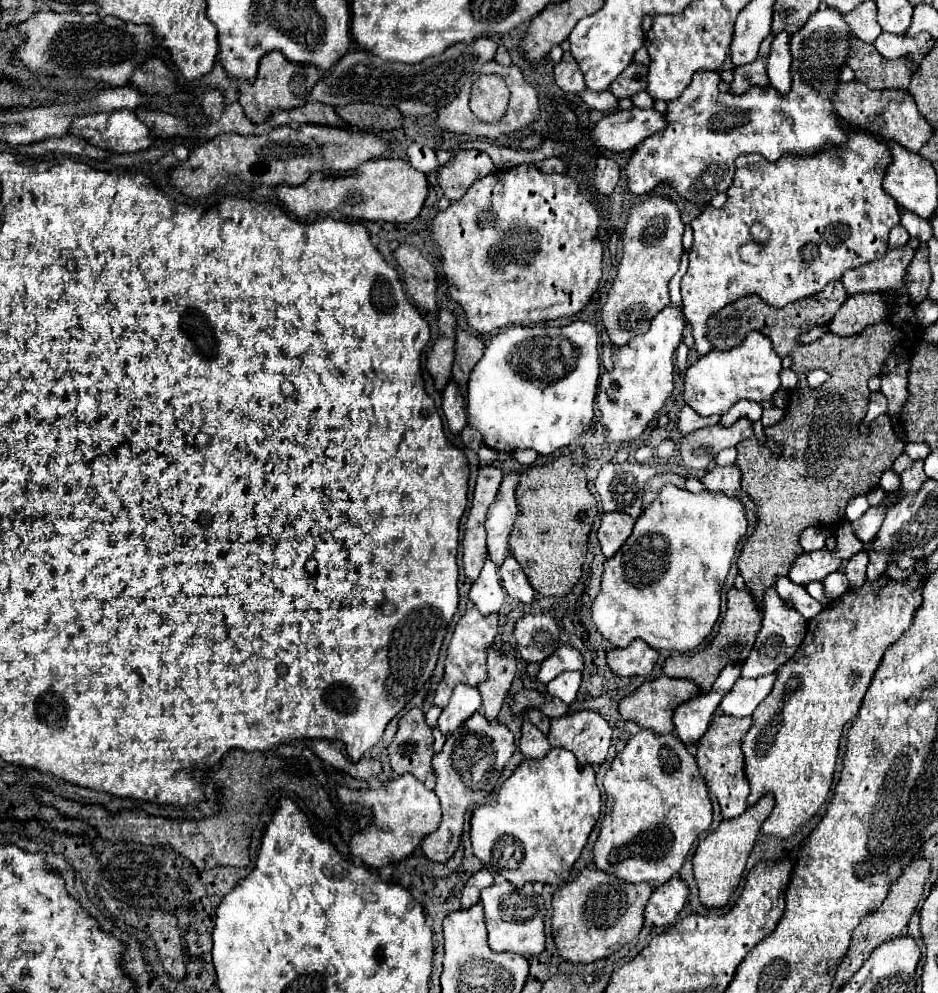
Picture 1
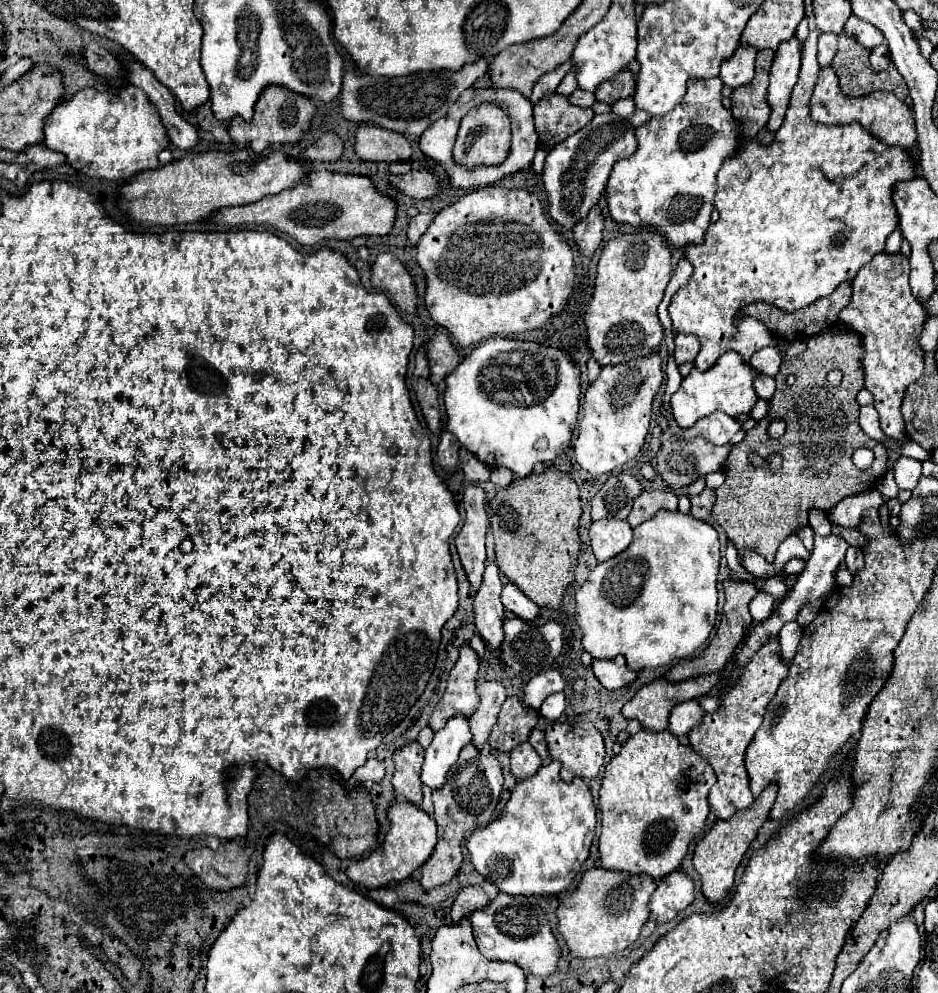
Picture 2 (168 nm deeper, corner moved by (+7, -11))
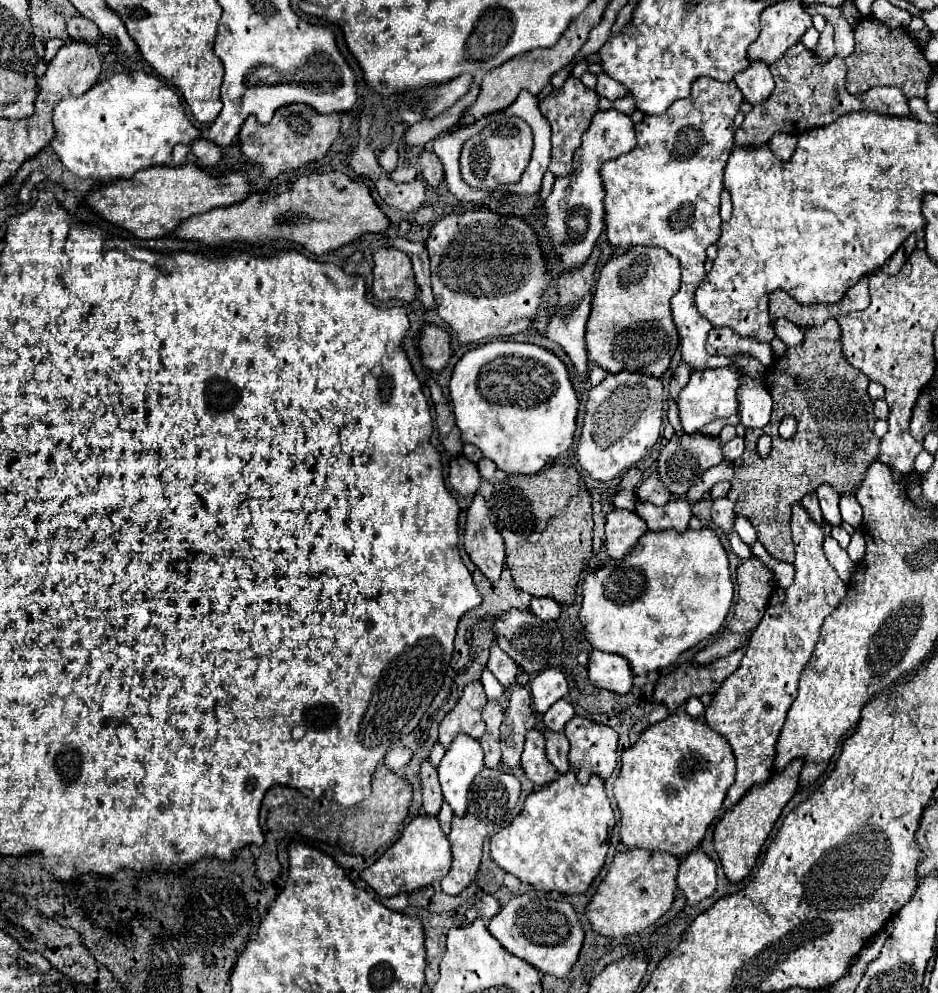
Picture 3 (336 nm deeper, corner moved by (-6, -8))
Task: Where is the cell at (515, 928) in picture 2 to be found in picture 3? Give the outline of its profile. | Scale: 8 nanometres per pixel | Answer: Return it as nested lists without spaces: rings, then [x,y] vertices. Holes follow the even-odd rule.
[[[528,895],[510,899],[502,911],[490,919],[488,931],[506,951],[532,963],[540,973],[554,977],[566,977],[570,973],[584,941],[582,925],[570,903]]]

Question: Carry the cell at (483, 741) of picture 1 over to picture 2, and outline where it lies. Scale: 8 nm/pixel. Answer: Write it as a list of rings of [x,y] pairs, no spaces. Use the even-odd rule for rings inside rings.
[[[473,744],[465,746],[461,750],[461,756],[455,768],[449,772],[445,786],[433,792],[439,842],[431,858],[425,862],[425,866],[421,866],[421,886],[425,890],[451,882],[451,878],[457,874],[463,862],[461,844],[465,836],[473,834],[477,828],[483,828],[493,820],[495,806],[501,798],[501,792],[503,792],[503,772],[497,758],[493,754],[485,754],[477,750]]]

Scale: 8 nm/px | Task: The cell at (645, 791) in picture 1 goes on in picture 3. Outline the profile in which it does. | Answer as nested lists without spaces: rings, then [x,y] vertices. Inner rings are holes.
[[[674,713],[664,721],[650,725],[638,741],[622,753],[622,769],[614,781],[614,797],[620,809],[620,839],[626,849],[664,851],[684,859],[700,845],[706,829],[716,819],[728,787],[734,783],[734,753],[720,735],[704,725],[704,719],[692,719],[686,713]]]

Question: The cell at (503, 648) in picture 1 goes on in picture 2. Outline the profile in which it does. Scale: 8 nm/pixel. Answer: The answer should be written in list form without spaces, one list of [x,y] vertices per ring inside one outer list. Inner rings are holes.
[[[479,682],[477,692],[479,692],[479,706],[477,712],[469,718],[469,726],[475,748],[483,748],[497,720],[501,704],[507,696],[505,696],[505,688],[499,682]]]

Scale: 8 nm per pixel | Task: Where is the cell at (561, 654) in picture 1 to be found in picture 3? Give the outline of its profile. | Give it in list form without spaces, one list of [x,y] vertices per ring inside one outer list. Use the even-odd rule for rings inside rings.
[[[546,669],[532,681],[530,689],[534,709],[538,713],[546,713],[554,701],[562,699],[568,693],[568,681],[560,669]]]

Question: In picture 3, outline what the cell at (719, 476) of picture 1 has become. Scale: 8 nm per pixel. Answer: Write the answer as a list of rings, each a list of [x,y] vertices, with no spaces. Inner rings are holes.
[[[702,499],[692,505],[692,513],[704,523],[710,523],[710,507],[712,507],[712,499]]]

